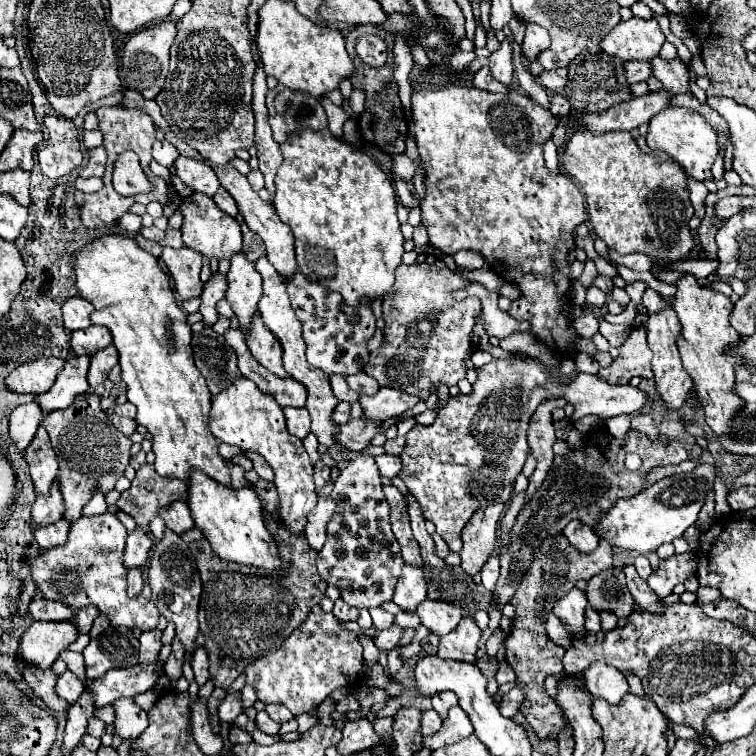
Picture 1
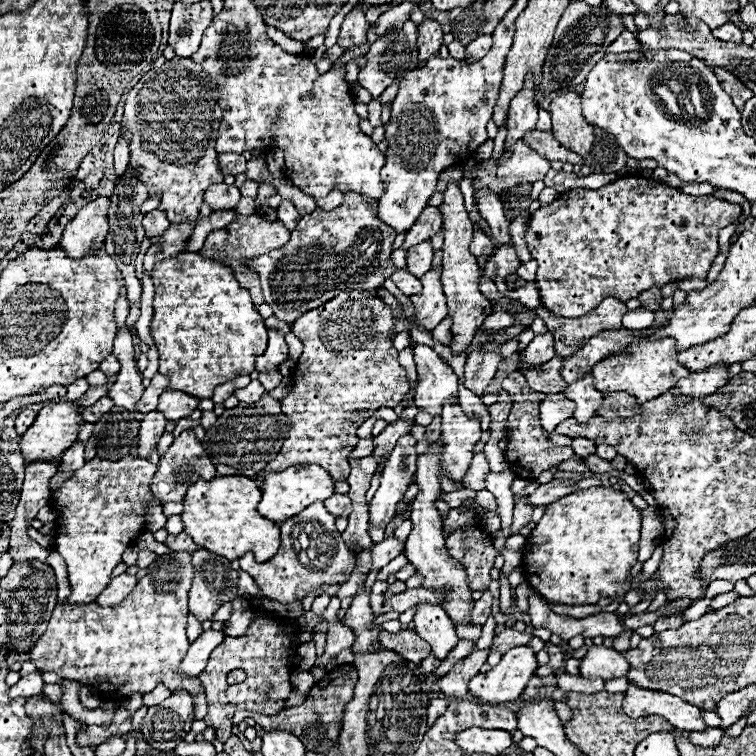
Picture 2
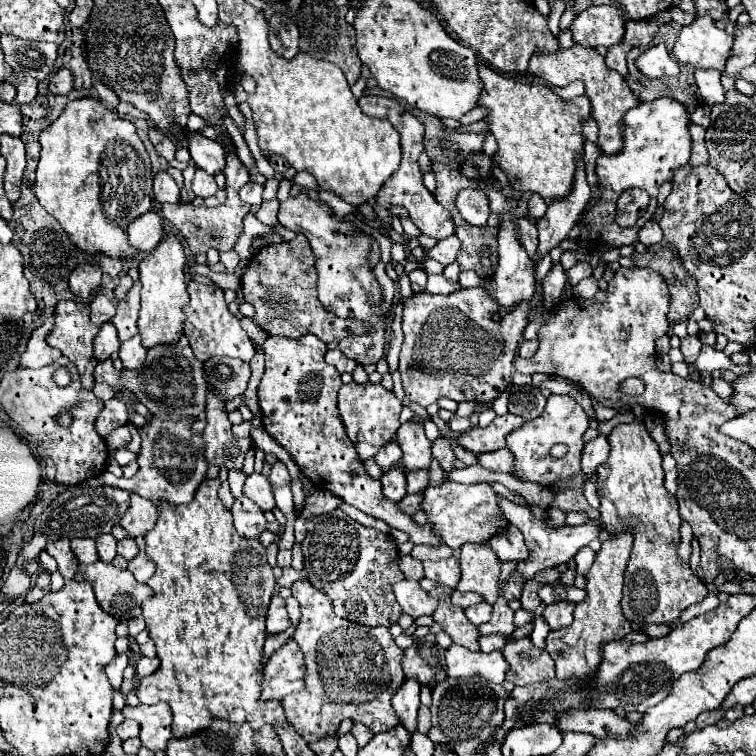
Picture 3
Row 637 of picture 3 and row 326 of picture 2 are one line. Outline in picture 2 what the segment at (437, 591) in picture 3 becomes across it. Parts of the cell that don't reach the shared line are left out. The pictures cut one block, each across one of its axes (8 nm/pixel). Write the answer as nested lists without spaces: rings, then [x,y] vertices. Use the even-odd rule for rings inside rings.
[[[448,184],[444,192],[444,204],[438,206],[442,216],[444,216],[444,258],[442,258],[442,288],[446,296],[446,306],[448,306],[448,316],[452,318],[452,338],[450,338],[450,348],[452,352],[466,350],[476,336],[478,328],[482,326],[484,318],[492,314],[492,304],[486,300],[484,294],[478,290],[478,278],[482,270],[476,264],[476,258],[470,254],[470,236],[472,236],[472,220],[468,218],[468,212],[464,210],[464,200],[458,184]]]

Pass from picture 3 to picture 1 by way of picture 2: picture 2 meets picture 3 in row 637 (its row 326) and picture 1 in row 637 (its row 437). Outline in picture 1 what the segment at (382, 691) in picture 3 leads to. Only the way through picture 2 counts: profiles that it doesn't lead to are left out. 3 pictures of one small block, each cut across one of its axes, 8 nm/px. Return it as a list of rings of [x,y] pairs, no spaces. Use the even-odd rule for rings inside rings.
[[[316,606],[308,614],[306,622],[298,630],[294,630],[276,652],[248,664],[244,674],[246,684],[256,688],[258,700],[266,704],[284,704],[292,714],[298,716],[302,712],[312,712],[324,698],[328,698],[338,688],[358,688],[362,668],[364,658],[358,634],[346,632],[338,624],[334,614],[326,614]]]

